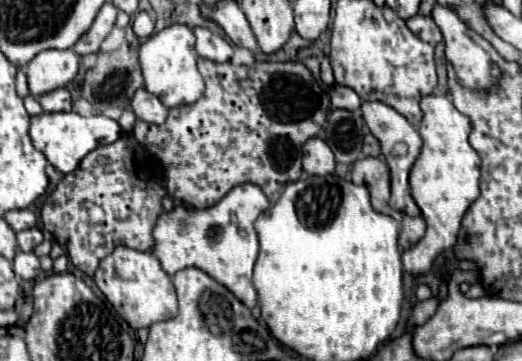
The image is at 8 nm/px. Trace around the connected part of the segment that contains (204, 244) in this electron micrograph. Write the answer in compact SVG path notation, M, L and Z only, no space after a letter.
M240 184L230 190L220 202L206 210L186 210L176 206L172 212L162 212L154 228L154 254L162 268L172 276L174 272L194 266L222 282L244 306L256 306L256 290L252 286L252 268L258 258L258 238L254 220L262 210L270 208L264 192L254 184Z

